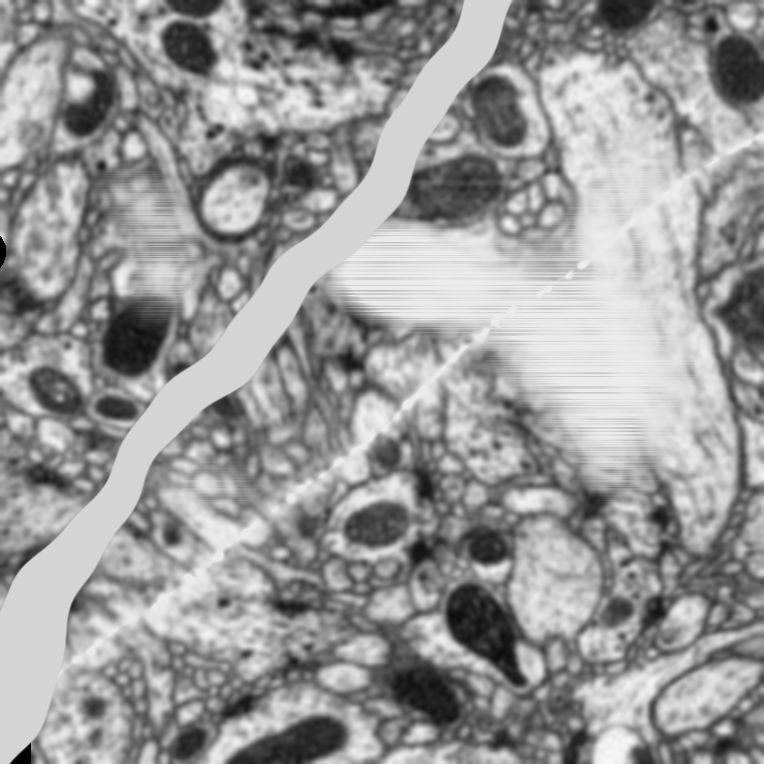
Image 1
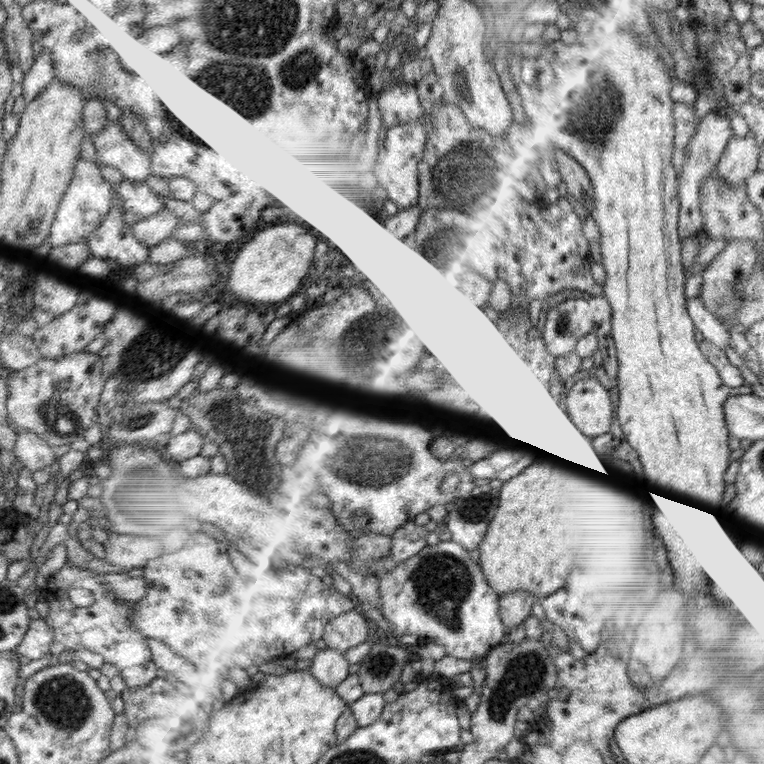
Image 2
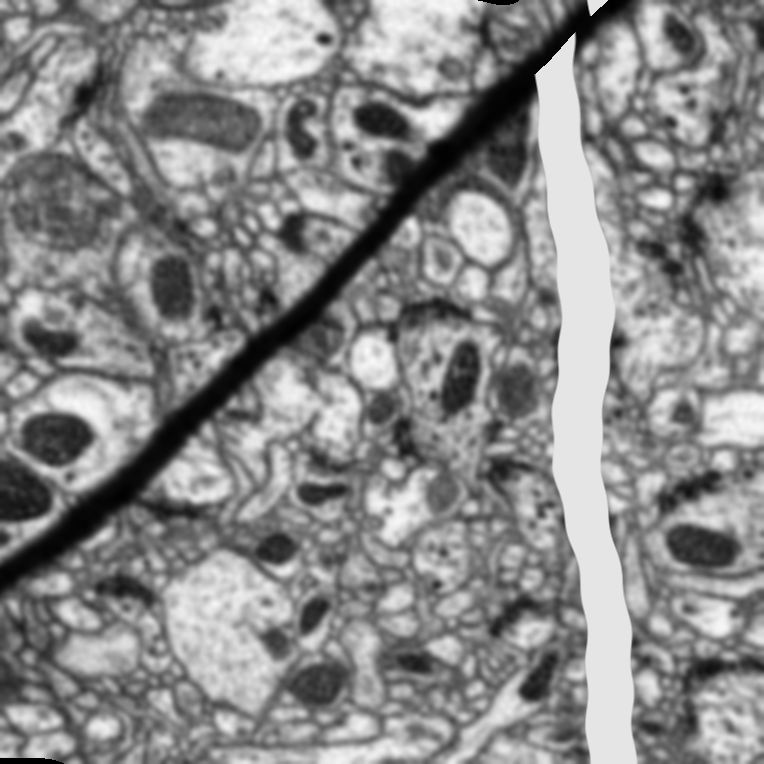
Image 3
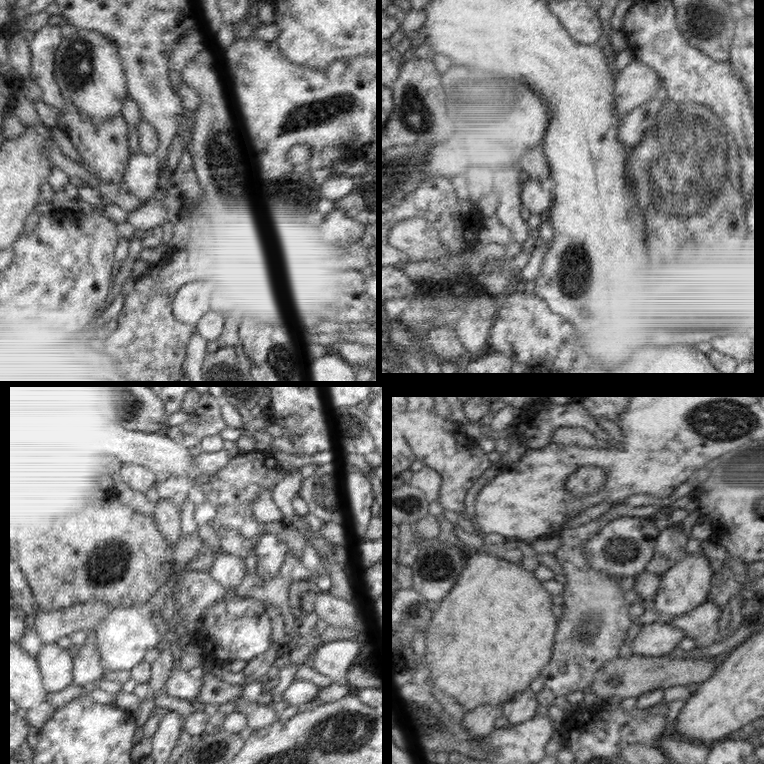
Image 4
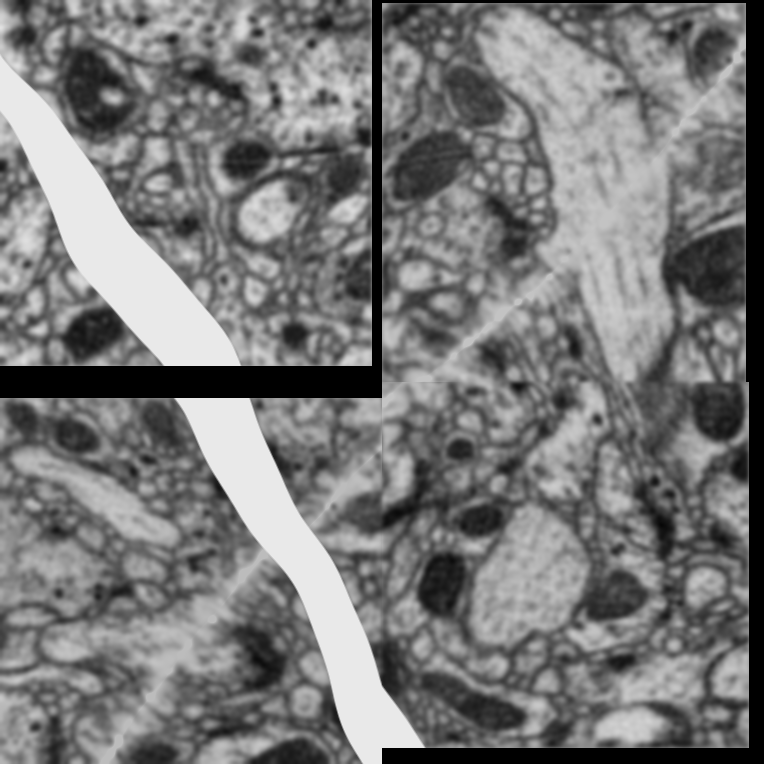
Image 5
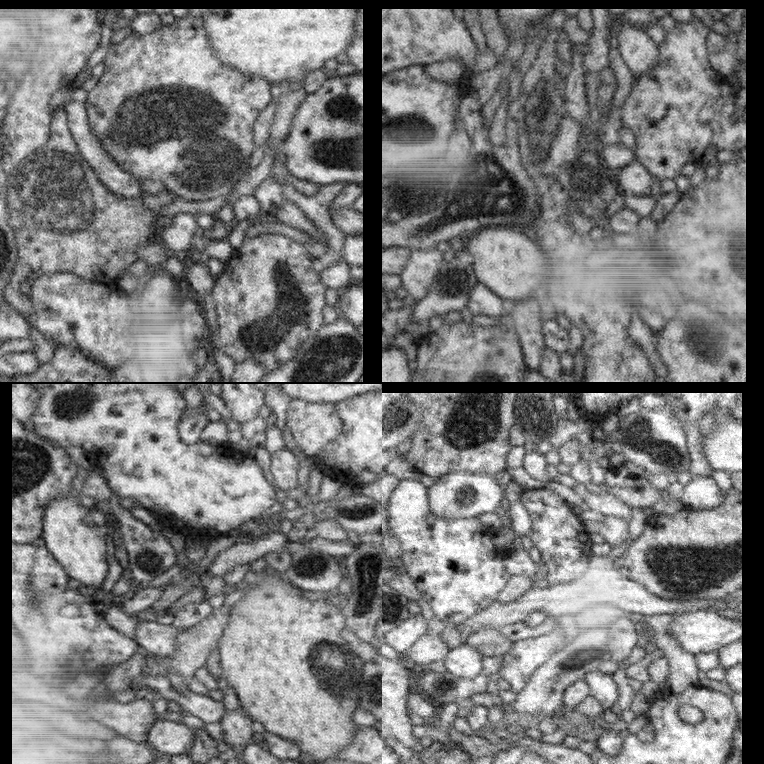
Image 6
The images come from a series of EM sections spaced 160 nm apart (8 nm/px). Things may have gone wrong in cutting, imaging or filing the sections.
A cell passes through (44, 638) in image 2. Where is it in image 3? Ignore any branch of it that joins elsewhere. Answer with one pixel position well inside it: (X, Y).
(763, 629)

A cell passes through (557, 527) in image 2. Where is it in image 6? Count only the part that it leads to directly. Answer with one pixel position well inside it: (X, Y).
(285, 655)

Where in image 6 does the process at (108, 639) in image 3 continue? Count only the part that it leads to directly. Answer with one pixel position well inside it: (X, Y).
(193, 646)

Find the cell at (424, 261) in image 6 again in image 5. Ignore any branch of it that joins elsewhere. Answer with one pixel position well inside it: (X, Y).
(348, 210)

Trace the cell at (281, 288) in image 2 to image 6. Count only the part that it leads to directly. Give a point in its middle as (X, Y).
(512, 266)

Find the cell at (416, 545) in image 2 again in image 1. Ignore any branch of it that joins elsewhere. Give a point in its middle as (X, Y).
(426, 583)

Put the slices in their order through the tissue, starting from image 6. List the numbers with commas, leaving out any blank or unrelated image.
6, 3, 4, 5, 1, 2

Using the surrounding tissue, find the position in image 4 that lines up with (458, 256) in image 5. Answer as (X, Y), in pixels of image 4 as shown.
(441, 275)

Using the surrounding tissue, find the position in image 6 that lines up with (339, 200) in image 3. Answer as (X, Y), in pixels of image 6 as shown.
(316, 184)

